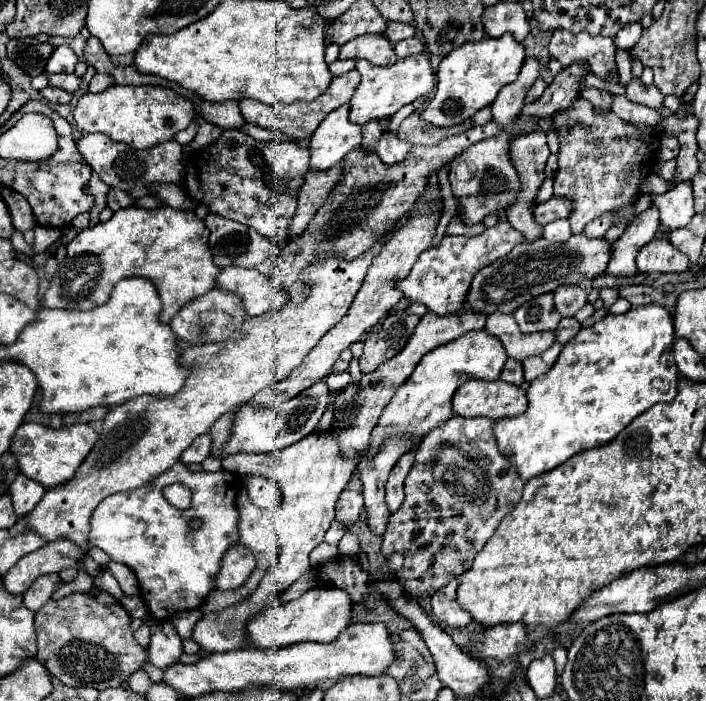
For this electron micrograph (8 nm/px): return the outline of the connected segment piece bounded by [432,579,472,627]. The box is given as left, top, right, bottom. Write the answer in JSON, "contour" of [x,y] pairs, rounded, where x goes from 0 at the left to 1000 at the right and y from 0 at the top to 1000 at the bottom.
{"contour":[[[643,826],[612,849],[612,877],[620,889],[629,886],[637,894],[660,894],[660,892],[666,892],[669,880],[654,866],[649,866],[646,837],[649,837],[649,829]]]}

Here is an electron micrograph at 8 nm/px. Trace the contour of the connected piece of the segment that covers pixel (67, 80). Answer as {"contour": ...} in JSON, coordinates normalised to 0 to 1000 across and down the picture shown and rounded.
{"contour":[[[85,104],[85,107],[68,107],[71,110],[71,121],[74,124],[85,124],[85,127],[93,127],[99,133],[108,133],[113,118],[116,118],[116,110],[110,107],[96,107],[96,104]]]}

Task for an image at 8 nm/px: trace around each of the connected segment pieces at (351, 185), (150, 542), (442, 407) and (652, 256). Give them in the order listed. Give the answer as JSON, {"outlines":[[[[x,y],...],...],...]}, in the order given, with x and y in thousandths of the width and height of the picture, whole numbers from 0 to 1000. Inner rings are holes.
{"outlines":[[[[697,173],[686,181],[669,181],[654,193],[635,195],[612,210],[586,207],[575,227],[567,230],[564,235],[547,235],[535,227],[535,221],[530,221],[530,215],[513,210],[496,215],[484,227],[487,235],[484,255],[473,264],[459,292],[442,310],[436,327],[425,338],[408,344],[405,352],[399,352],[394,367],[388,369],[382,392],[385,404],[394,412],[408,412],[414,429],[425,432],[428,427],[433,427],[433,409],[422,398],[428,384],[445,375],[445,369],[453,364],[473,361],[482,364],[484,369],[501,369],[521,358],[524,352],[530,352],[535,338],[550,332],[558,324],[558,318],[564,318],[586,295],[589,284],[595,281],[595,272],[606,267],[606,255],[612,247],[620,247],[629,235],[635,235],[643,224],[654,221],[654,215],[660,215],[671,204],[694,198],[708,187],[711,181],[705,181]]],[[[252,658],[238,672],[215,683],[210,692],[187,698],[181,703],[164,703],[150,709],[130,735],[130,757],[125,775],[153,789],[159,800],[184,809],[195,823],[198,852],[210,863],[212,877],[218,883],[238,883],[241,877],[261,872],[266,866],[283,866],[292,849],[303,840],[303,826],[317,789],[340,772],[337,760],[340,735],[334,723],[334,706],[337,706],[337,678],[323,675],[317,669],[306,675],[292,675],[292,672],[278,675]],[[244,689],[258,689],[272,700],[272,718],[266,726],[249,726],[235,715],[229,698]],[[272,740],[283,740],[286,749],[280,755],[272,755],[269,752]]],[[[688,469],[683,472],[666,472],[598,509],[598,518],[586,526],[581,541],[564,552],[558,569],[544,583],[535,606],[530,611],[530,621],[524,623],[524,638],[518,643],[521,655],[530,655],[544,635],[550,623],[575,618],[586,632],[595,632],[612,612],[623,609],[635,592],[640,592],[640,563],[643,558],[666,544],[666,541],[680,541],[680,544],[700,544],[708,538],[711,524],[717,518],[717,501],[711,489],[697,481]]],[[[926,341],[904,358],[904,387],[909,389],[969,389],[977,384],[977,372],[946,341]]]]}

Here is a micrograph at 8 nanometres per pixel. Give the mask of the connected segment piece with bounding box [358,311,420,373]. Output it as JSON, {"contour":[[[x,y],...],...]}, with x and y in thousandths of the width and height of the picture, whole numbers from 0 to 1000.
{"contour":[[[575,444],[552,447],[544,458],[538,472],[530,472],[516,486],[516,504],[510,509],[510,529],[524,532],[533,529],[538,518],[555,512],[561,504],[572,498],[581,478],[586,475],[595,452],[578,449]]]}

